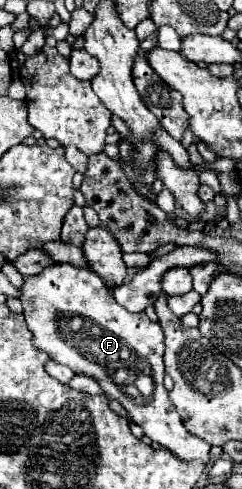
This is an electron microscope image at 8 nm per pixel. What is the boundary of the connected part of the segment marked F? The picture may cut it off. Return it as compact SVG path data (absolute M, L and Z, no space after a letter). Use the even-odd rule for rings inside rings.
M58 263L46 267L40 275L24 277L20 301L36 349L48 353L56 363L70 367L76 375L96 379L106 397L118 399L132 421L144 427L144 433L152 441L168 447L178 459L210 463L210 445L186 431L178 411L168 401L168 391L162 385L164 333L144 311L126 311L114 301L112 291L98 273L68 263ZM140 379L148 381L140 385Z

